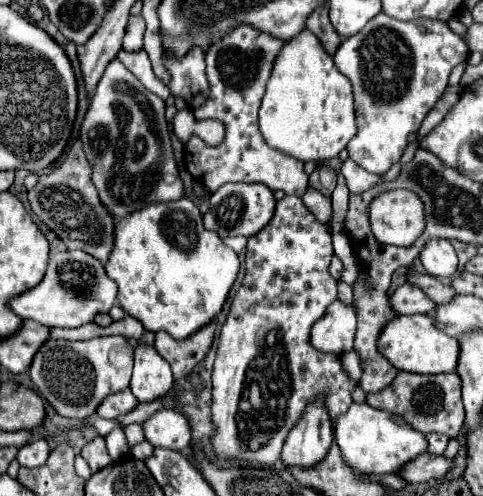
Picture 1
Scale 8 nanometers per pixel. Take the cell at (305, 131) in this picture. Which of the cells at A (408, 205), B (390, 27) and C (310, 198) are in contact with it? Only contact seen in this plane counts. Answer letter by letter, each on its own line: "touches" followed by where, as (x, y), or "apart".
A: apart
B: touches (353, 98)
C: apart

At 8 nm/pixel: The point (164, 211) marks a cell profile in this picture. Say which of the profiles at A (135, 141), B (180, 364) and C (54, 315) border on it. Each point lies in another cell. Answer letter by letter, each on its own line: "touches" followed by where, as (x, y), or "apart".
A: touches (148, 204)
B: touches (186, 337)
C: touches (113, 281)

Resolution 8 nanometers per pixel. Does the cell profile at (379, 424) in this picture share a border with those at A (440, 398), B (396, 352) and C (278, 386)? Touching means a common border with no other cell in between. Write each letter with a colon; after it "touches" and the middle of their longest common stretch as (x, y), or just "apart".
A: touches (398, 416)
B: apart
C: touches (343, 412)

